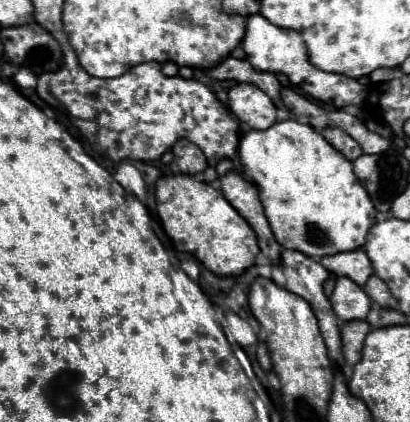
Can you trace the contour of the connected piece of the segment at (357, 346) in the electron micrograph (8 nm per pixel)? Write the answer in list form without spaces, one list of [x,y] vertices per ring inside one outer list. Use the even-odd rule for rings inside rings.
[[[348,321],[342,327],[342,351],[348,365],[356,365],[362,357],[364,339],[370,333],[370,325],[366,321]]]

